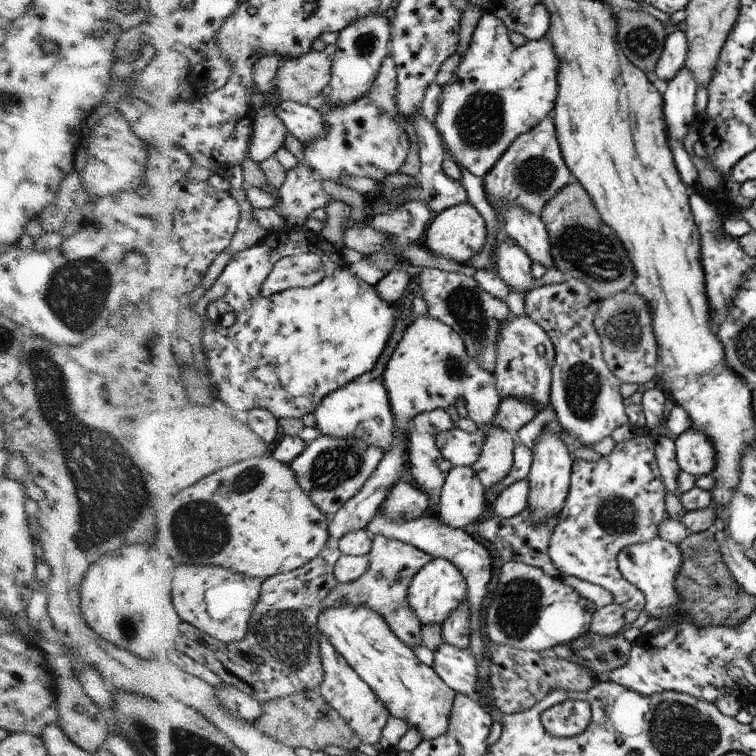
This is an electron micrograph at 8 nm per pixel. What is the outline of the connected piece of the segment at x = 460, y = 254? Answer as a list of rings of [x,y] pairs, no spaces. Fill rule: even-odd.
[[[464,202],[458,206],[446,208],[440,214],[435,214],[428,225],[421,245],[440,258],[449,258],[458,264],[469,265],[470,258],[476,256],[484,248],[487,234],[485,220],[480,216],[480,212],[470,202]]]

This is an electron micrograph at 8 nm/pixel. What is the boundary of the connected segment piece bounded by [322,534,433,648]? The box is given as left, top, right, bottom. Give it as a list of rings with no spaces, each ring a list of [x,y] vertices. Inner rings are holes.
[[[384,534],[374,537],[370,557],[372,561],[370,570],[360,580],[350,584],[339,584],[332,590],[328,599],[322,604],[322,612],[336,606],[372,607],[383,613],[392,630],[395,630],[395,633],[407,642],[409,647],[422,645],[422,622],[408,604],[408,588],[410,588],[410,582],[415,580],[416,574],[428,562],[432,562],[433,557],[427,551],[420,550],[419,547],[398,538],[384,536]]]

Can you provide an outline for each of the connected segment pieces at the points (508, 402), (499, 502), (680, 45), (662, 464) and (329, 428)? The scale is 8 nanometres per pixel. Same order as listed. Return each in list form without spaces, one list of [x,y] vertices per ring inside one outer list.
[[[524,398],[503,399],[494,424],[504,428],[504,430],[516,432],[528,424],[538,412],[538,407],[534,401],[524,400]]]
[[[527,478],[506,486],[500,494],[491,498],[493,501],[491,511],[500,516],[500,518],[512,518],[520,514],[522,510],[528,507],[530,490],[531,485]]]
[[[674,31],[667,35],[663,56],[656,66],[653,76],[668,83],[679,74],[679,70],[685,66],[688,54],[687,35],[683,31]]]
[[[666,432],[661,433],[661,437],[656,440],[656,460],[666,488],[679,497],[681,494],[678,494],[678,473],[682,468],[675,450],[675,439]]]
[[[371,372],[326,397],[315,412],[315,417],[323,435],[360,438],[372,446],[380,446],[385,453],[395,445],[397,426],[391,394],[387,383],[372,378]]]

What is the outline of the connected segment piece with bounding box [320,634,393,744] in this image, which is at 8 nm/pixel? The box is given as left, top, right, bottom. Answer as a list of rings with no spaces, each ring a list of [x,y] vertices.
[[[323,634],[321,649],[323,650],[324,668],[327,674],[324,684],[320,687],[321,693],[344,716],[346,722],[358,732],[363,744],[381,742],[384,729],[387,728],[388,721],[391,720],[393,715],[391,710],[388,710],[384,700],[380,700],[380,695],[376,694],[372,686],[358,674],[358,671],[348,662],[346,656],[328,640],[326,634]]]

